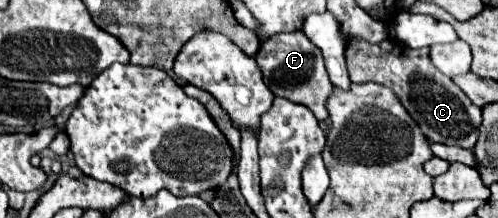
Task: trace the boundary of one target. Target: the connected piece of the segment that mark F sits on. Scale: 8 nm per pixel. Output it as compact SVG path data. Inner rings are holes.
M303 31L275 35L275 37L267 39L267 43L261 43L259 53L255 55L255 61L263 73L267 87L275 95L309 107L319 121L325 121L329 117L327 99L333 91L333 85L327 77L325 59L323 59L321 49L315 47Z

